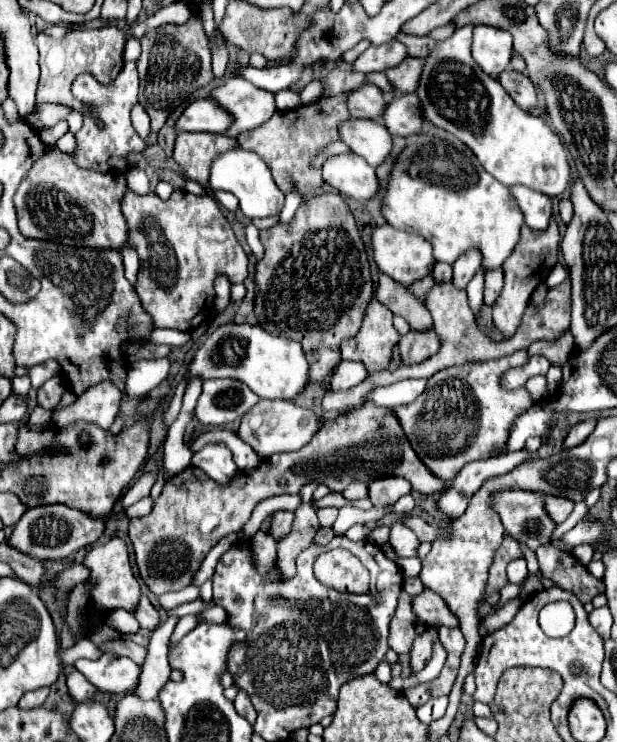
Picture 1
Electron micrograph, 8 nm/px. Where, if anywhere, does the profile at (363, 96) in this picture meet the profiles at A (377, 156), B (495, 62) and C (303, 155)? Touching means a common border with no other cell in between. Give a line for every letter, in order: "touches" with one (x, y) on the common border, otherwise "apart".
A: touches (365, 118)
B: apart
C: touches (346, 106)

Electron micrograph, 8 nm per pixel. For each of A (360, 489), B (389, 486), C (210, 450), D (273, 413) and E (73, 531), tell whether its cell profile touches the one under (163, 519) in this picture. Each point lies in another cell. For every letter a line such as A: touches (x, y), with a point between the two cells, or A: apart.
A: touches (350, 484)
B: touches (394, 475)
C: touches (211, 476)
D: touches (297, 449)
E: apart

